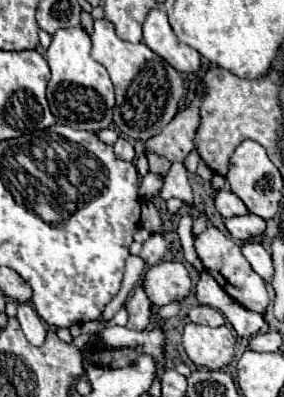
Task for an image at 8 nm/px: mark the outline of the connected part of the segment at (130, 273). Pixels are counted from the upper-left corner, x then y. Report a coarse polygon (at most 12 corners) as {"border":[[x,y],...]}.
{"border":[[129,256],[117,296],[105,306],[99,320],[107,322],[125,304],[145,272],[139,256]]}

